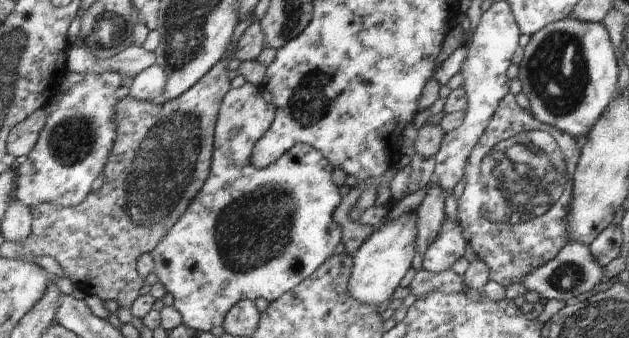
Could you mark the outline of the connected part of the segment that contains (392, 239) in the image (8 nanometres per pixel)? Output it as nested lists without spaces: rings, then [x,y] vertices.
[[[407,212],[397,220],[385,222],[375,230],[369,240],[359,248],[353,264],[353,276],[349,278],[349,292],[353,298],[367,306],[379,306],[393,298],[393,292],[401,288],[405,272],[411,268],[417,240],[417,212]]]

